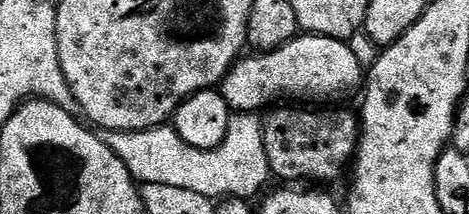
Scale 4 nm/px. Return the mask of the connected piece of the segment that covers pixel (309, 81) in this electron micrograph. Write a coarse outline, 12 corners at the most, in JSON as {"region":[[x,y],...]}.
{"region":[[303,33],[222,79],[234,112],[341,103],[364,66],[341,38]]}

